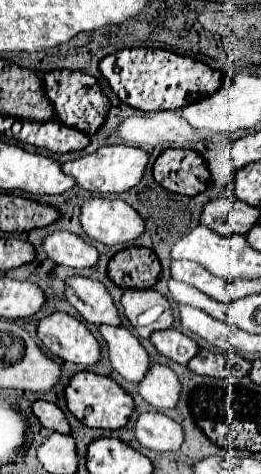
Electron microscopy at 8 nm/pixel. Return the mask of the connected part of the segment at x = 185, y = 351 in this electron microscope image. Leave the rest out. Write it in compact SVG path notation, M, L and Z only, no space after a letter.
M163 329L151 333L151 343L157 347L157 351L171 361L177 361L181 365L187 365L187 361L197 353L197 343L175 329Z

